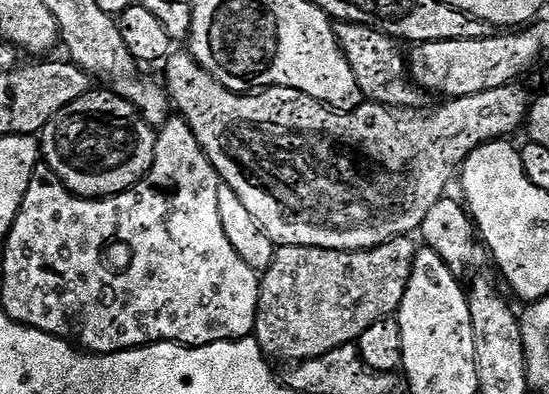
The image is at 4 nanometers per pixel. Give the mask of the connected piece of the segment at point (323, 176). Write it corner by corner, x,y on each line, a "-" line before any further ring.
174,52
165,59
163,63
165,78
163,85
169,91
169,101
175,107
176,113
188,122
189,127
195,132
203,152
211,160
211,164
217,169
217,177
224,185
233,189
243,200
247,212
255,216
255,220
267,232
267,236
277,246
314,246
315,248
327,248
328,250
370,250
379,244
383,244
392,238
404,238
420,231
423,220
427,217
427,211
435,203
446,197
449,181
458,177
459,171
469,159
469,153
475,148
479,148
484,142
494,140
505,140
517,129
522,129
523,123
529,117
531,97
521,84
510,84
500,86
487,92
475,92
475,96
463,96
452,100
442,101
442,106
438,110
425,108
397,108
381,106
378,102
366,101
359,108
342,112
331,110
316,102
311,96
299,92
295,88
279,88
270,86
263,90
250,92
247,94
236,94
231,92
215,76
211,76
188,52

